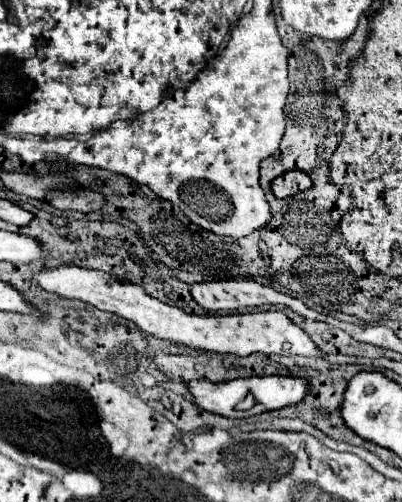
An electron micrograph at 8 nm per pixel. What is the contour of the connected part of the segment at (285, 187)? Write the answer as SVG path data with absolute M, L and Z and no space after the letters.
M286 171L284 175L280 175L272 181L272 191L278 199L284 199L288 195L306 191L310 185L312 185L312 181L304 171Z

